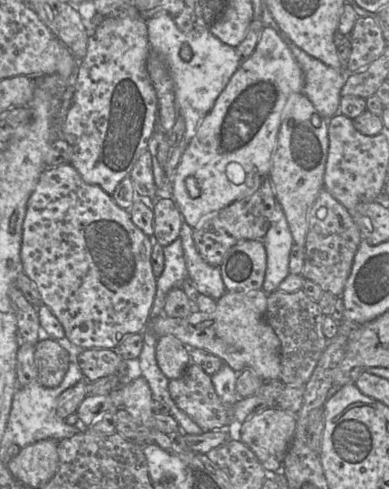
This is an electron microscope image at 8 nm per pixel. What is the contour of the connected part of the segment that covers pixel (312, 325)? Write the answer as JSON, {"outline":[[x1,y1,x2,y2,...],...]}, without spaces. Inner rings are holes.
{"outline":[[277,289,268,296,265,318,281,344,280,380,286,386,304,386,328,344,328,339,322,331,325,315,321,312,318,302,306,295,303,289,292,293]]}

